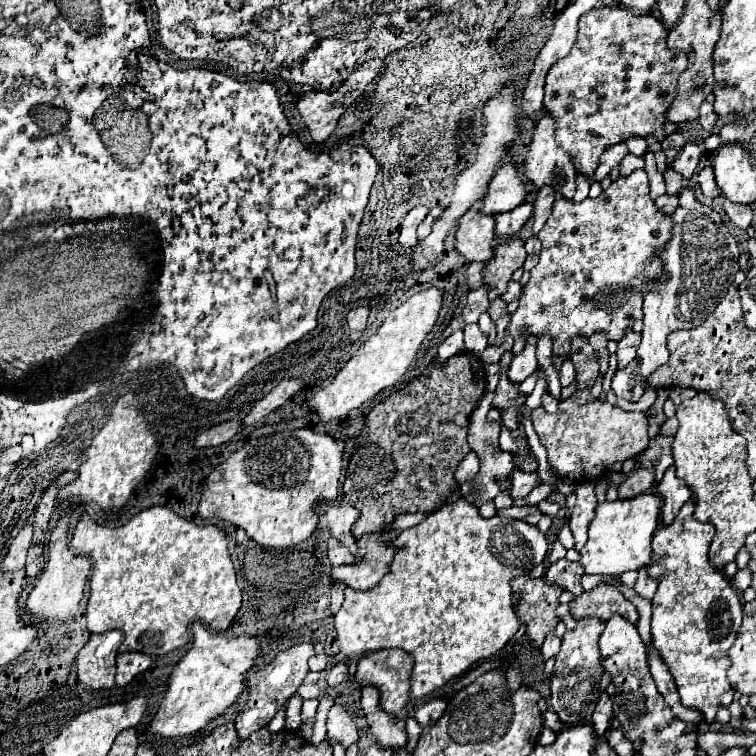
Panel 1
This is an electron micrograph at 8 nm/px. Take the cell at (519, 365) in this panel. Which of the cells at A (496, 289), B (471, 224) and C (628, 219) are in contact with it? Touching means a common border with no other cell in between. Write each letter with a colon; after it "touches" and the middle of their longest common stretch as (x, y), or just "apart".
A: apart
B: apart
C: touches (524, 342)

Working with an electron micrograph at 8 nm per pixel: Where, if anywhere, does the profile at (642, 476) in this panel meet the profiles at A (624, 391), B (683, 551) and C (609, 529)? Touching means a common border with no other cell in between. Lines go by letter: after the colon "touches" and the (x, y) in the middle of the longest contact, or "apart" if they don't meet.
A: apart
B: apart
C: touches (636, 496)

